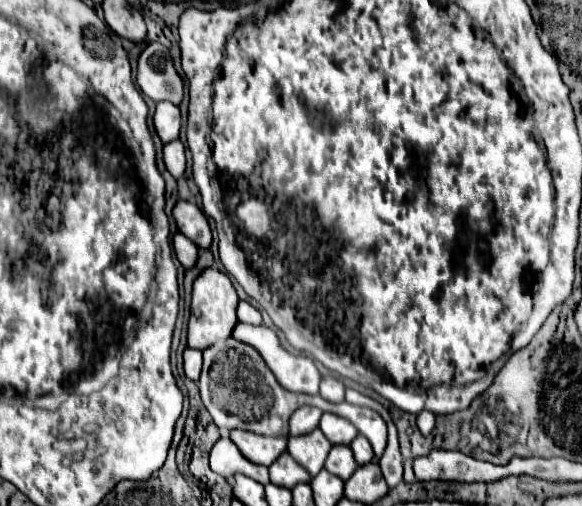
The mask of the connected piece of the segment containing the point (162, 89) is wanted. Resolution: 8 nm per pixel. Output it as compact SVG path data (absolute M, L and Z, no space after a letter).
M152 42L140 54L140 60L138 60L138 86L154 102L168 100L168 102L172 102L172 104L178 106L182 102L182 98L184 98L184 80L178 74L178 70L174 68L174 62L172 62L170 54L164 56L164 50L168 50L168 48L162 46L162 44L158 44L158 42Z

